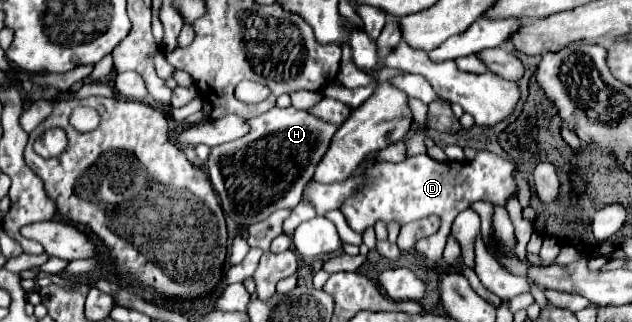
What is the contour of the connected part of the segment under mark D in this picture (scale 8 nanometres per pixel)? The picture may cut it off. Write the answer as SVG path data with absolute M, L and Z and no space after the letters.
M478 150L476 158L470 162L436 162L428 154L410 156L406 162L400 164L372 160L364 170L368 184L346 198L340 206L340 212L344 214L348 226L358 234L364 234L366 228L374 228L376 222L398 222L402 226L430 214L440 216L440 230L428 238L420 238L414 246L420 256L436 264L442 260L442 250L446 246L450 226L462 210L470 208L470 204L478 200L490 202L492 206L506 206L510 196L518 192L514 170L516 166L510 160L500 158L498 154L488 150Z

